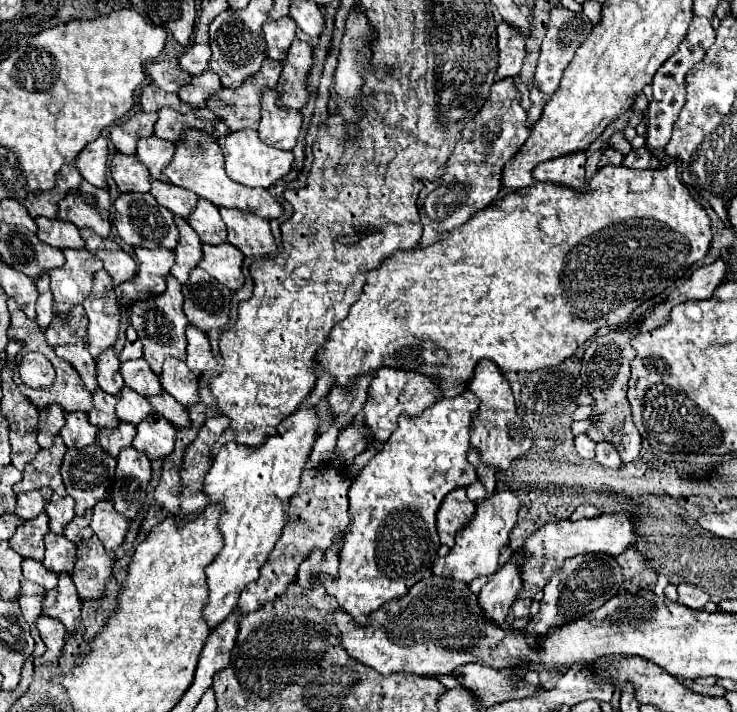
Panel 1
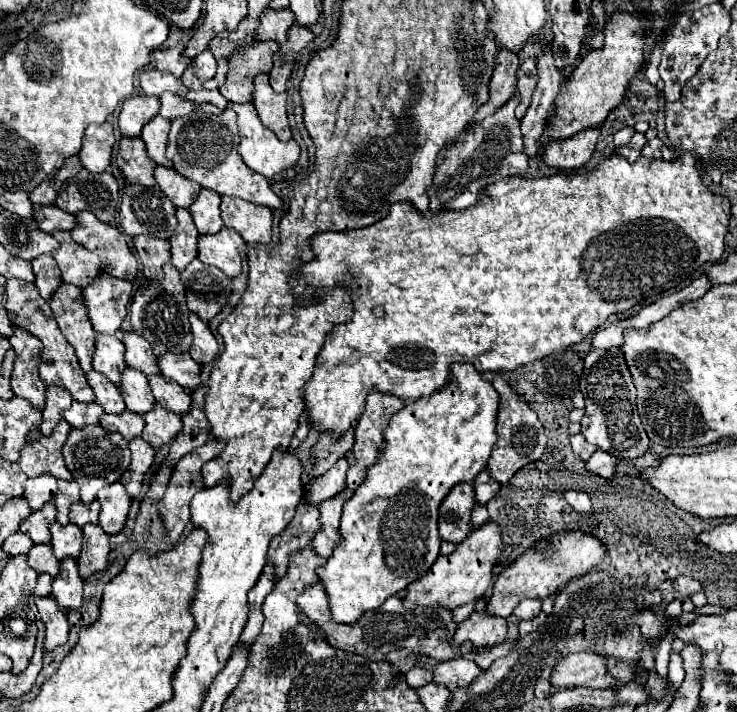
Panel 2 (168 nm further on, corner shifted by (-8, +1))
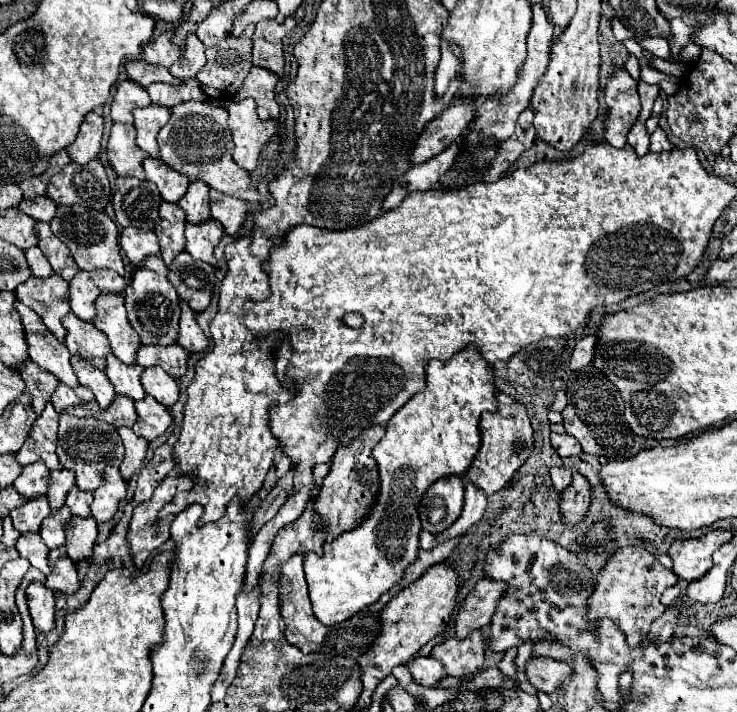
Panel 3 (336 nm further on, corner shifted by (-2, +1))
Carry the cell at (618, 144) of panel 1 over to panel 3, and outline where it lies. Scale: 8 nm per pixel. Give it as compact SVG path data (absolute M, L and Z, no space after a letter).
M618 72L606 86L608 122L606 122L606 142L614 148L626 146L626 134L640 114L640 94L638 82L628 72Z

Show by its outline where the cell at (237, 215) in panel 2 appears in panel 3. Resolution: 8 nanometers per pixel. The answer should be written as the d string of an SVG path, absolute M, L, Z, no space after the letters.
M210 190L210 212L212 212L212 218L218 220L226 234L234 236L238 234L238 230L242 228L244 220L246 220L246 214L254 208L254 204L250 202L244 202L244 200L236 200L232 196L226 196L222 192L216 192L216 190Z

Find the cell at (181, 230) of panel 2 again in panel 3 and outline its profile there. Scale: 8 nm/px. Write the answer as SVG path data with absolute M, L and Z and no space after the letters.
M162 202L160 204L160 222L156 224L154 232L158 236L160 256L166 262L166 266L170 266L170 262L186 248L184 228L186 228L186 220L184 220L184 212L180 210L180 206Z

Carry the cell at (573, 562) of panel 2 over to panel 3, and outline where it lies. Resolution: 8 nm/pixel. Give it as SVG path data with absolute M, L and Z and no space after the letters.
M490 578L480 580L458 610L454 622L456 636L466 638L470 632L486 628L492 622L494 610L498 608L504 590L506 590L506 582L494 582Z

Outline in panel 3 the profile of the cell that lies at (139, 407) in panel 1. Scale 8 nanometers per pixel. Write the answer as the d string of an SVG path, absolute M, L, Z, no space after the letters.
M110 354L110 358L106 358L106 376L112 382L116 394L128 396L132 400L142 400L146 396L146 392L142 390L140 384L140 374L142 374L142 366L128 366L124 362L118 362L118 358L114 358L114 354Z

